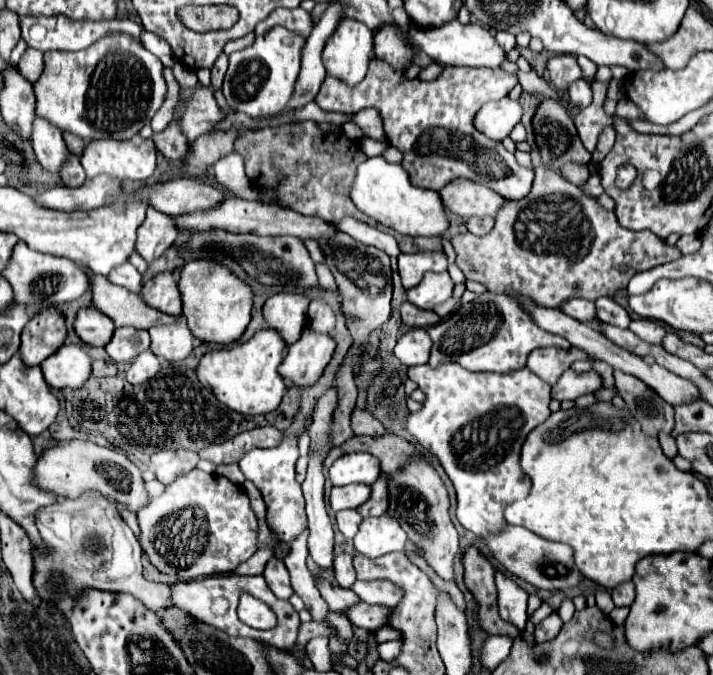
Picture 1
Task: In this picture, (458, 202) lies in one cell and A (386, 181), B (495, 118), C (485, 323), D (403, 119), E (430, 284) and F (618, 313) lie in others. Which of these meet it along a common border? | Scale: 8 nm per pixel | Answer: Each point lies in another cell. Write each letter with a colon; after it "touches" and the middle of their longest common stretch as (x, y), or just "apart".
A: touches (442, 203)
B: apart
C: apart
D: touches (477, 183)
E: apart
F: apart

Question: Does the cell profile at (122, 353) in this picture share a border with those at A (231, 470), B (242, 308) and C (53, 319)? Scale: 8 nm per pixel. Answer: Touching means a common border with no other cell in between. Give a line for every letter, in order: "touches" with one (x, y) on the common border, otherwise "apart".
A: apart
B: apart
C: apart

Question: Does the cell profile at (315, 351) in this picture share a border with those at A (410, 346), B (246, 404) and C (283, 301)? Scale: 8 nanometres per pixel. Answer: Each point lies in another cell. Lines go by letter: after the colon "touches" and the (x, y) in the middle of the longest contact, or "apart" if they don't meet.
A: apart
B: touches (281, 364)
C: touches (299, 337)

